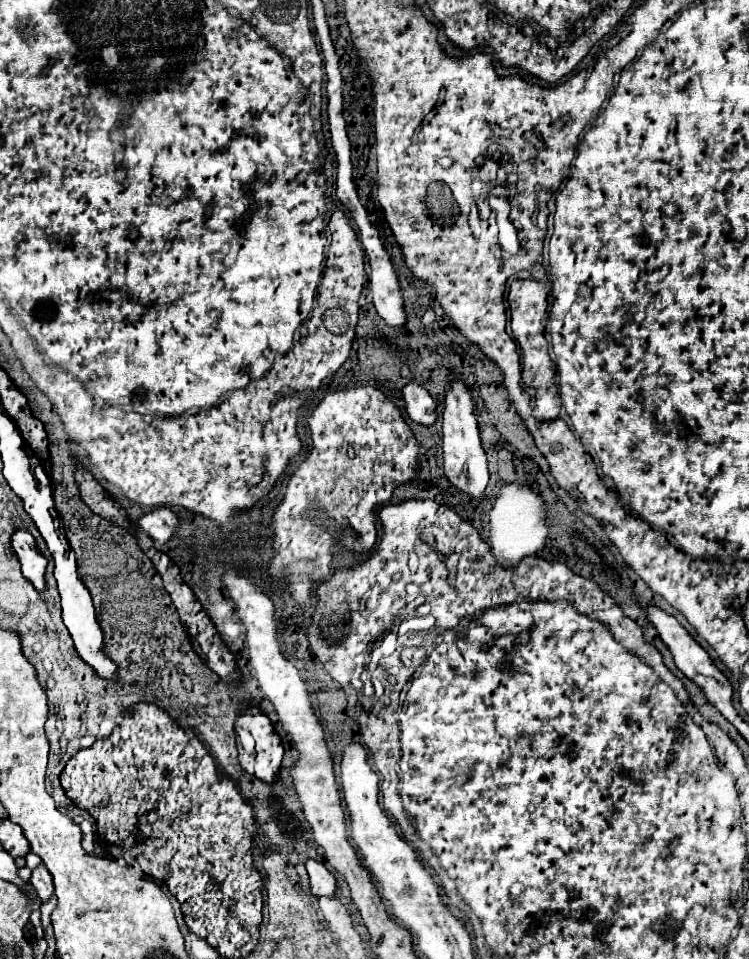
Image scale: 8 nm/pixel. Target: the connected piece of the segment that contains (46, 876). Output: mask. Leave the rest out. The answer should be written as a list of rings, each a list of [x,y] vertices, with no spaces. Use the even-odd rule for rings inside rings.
[[[38,865],[34,871],[32,871],[32,877],[30,877],[30,883],[34,885],[36,893],[46,901],[52,893],[54,893],[54,883],[52,883],[52,875],[48,873],[48,869],[44,865]]]

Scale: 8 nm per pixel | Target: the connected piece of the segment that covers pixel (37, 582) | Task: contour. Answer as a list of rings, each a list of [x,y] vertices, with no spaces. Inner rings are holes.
[[[16,529],[12,535],[12,547],[22,563],[22,575],[38,589],[44,591],[44,569],[46,569],[46,557],[40,553],[40,549],[36,547],[34,537],[24,531],[24,529]]]

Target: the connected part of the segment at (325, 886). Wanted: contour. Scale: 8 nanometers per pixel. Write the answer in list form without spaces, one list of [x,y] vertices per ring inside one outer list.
[[[308,859],[306,869],[310,875],[310,889],[316,897],[332,897],[336,893],[336,879],[334,875],[326,869],[326,865],[318,859]]]

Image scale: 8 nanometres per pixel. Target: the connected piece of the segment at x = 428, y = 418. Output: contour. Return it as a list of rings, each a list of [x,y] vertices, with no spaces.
[[[408,383],[402,389],[402,397],[406,403],[406,413],[410,415],[412,421],[422,423],[422,425],[434,425],[436,421],[436,401],[430,397],[430,393],[418,385],[418,383]]]

